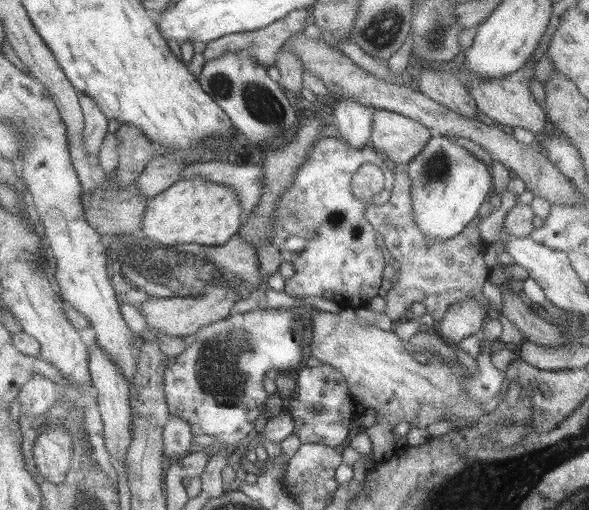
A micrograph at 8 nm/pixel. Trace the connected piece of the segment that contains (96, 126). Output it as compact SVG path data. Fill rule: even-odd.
M80 94L80 104L86 120L85 131L83 131L83 137L86 138L85 148L89 154L99 155L108 134L109 118L103 114L99 104L87 94Z

